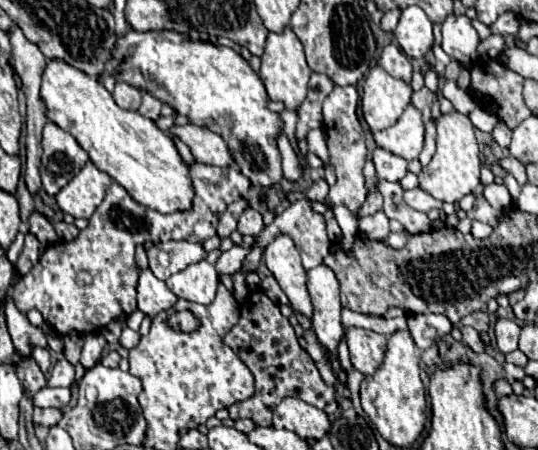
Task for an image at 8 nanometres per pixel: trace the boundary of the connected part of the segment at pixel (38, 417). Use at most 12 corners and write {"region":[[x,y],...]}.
{"region":[[34,408],[34,424],[50,428],[62,418],[62,410]]}

